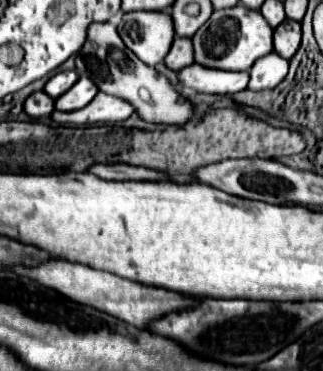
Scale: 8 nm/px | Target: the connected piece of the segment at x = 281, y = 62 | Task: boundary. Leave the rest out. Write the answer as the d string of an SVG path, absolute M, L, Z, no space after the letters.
M275 51L261 57L261 61L257 61L257 65L253 65L251 73L251 81L249 81L249 89L251 91L261 91L261 89L273 89L275 85L279 85L289 69L289 61L283 59L281 55L277 55Z

